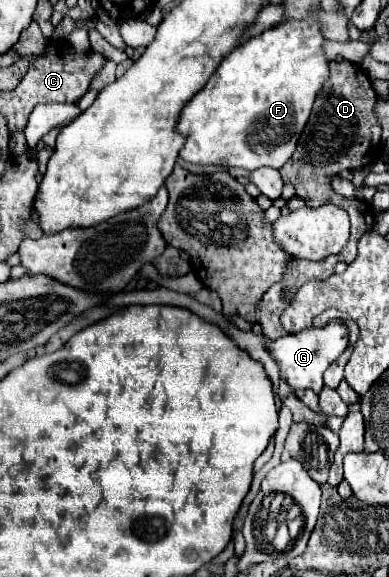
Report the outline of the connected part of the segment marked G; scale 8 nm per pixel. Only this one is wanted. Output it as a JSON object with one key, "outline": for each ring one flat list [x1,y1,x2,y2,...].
{"outline":[[330,320,322,328,312,326,298,334,288,334,284,338,278,338,278,340,270,342,268,348,278,358,280,368,286,372,286,380,292,386,292,390,310,388,318,394,324,386,324,382,322,382,324,370,348,348,348,336,350,336,350,330,344,324,344,320]]}

